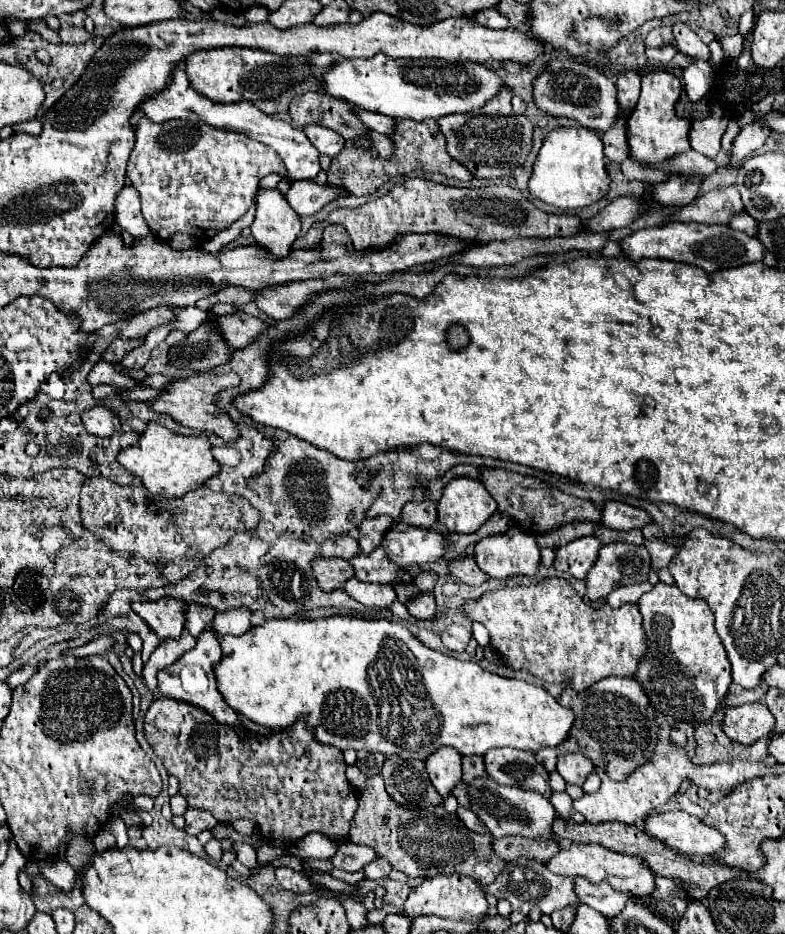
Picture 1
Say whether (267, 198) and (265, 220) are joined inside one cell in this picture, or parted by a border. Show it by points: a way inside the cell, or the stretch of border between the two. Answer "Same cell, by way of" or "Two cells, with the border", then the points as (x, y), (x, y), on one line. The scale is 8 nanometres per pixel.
Same cell, by way of (264, 219)

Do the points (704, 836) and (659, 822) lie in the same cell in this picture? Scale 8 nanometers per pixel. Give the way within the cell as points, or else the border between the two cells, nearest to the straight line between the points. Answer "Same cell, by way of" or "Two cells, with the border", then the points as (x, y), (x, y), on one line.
Same cell, by way of (677, 832)

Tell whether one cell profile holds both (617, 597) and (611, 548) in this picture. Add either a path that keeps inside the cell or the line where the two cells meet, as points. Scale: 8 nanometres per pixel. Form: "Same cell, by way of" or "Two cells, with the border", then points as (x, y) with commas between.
Two cells, with the border (603, 600), (616, 587), (640, 584), (648, 580)

